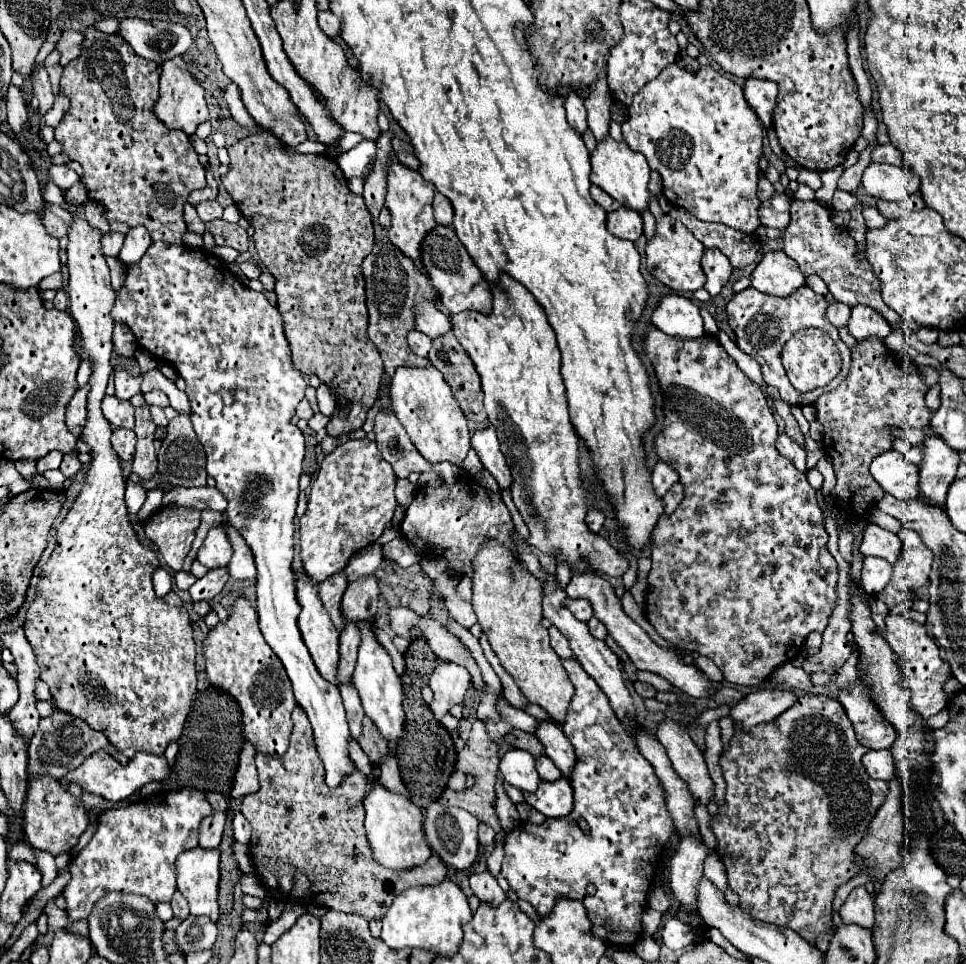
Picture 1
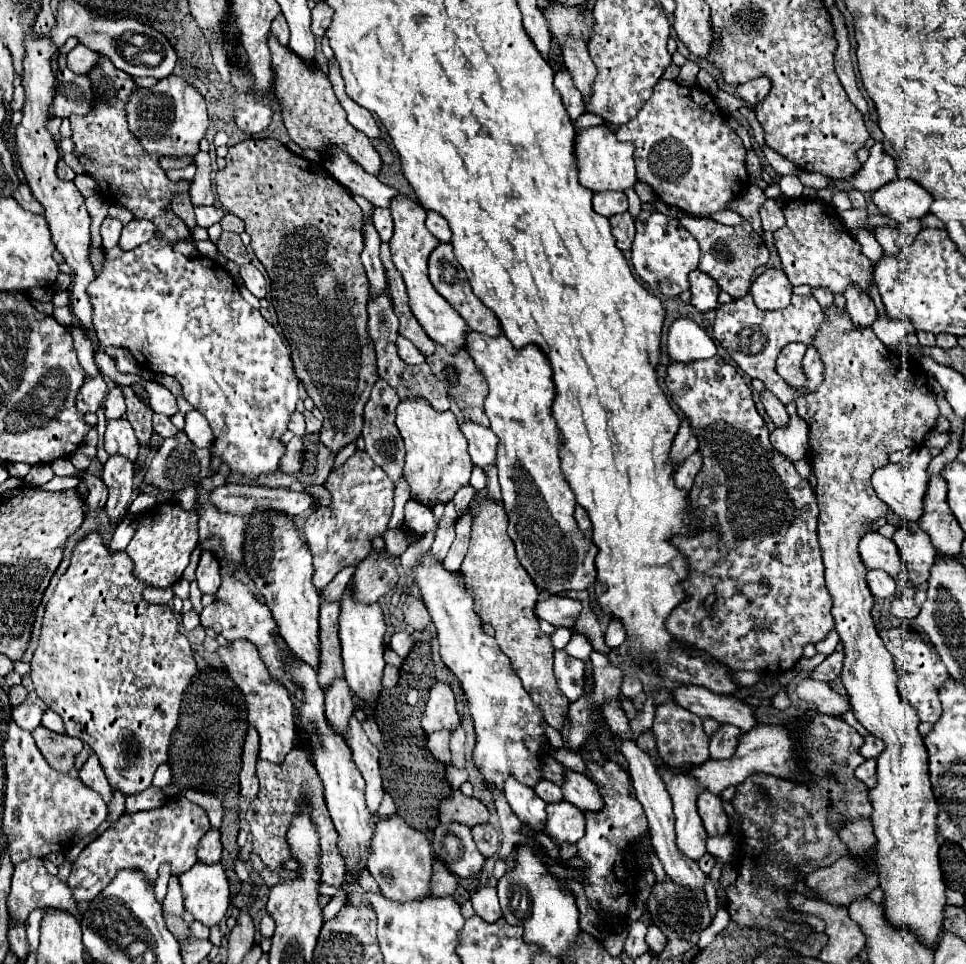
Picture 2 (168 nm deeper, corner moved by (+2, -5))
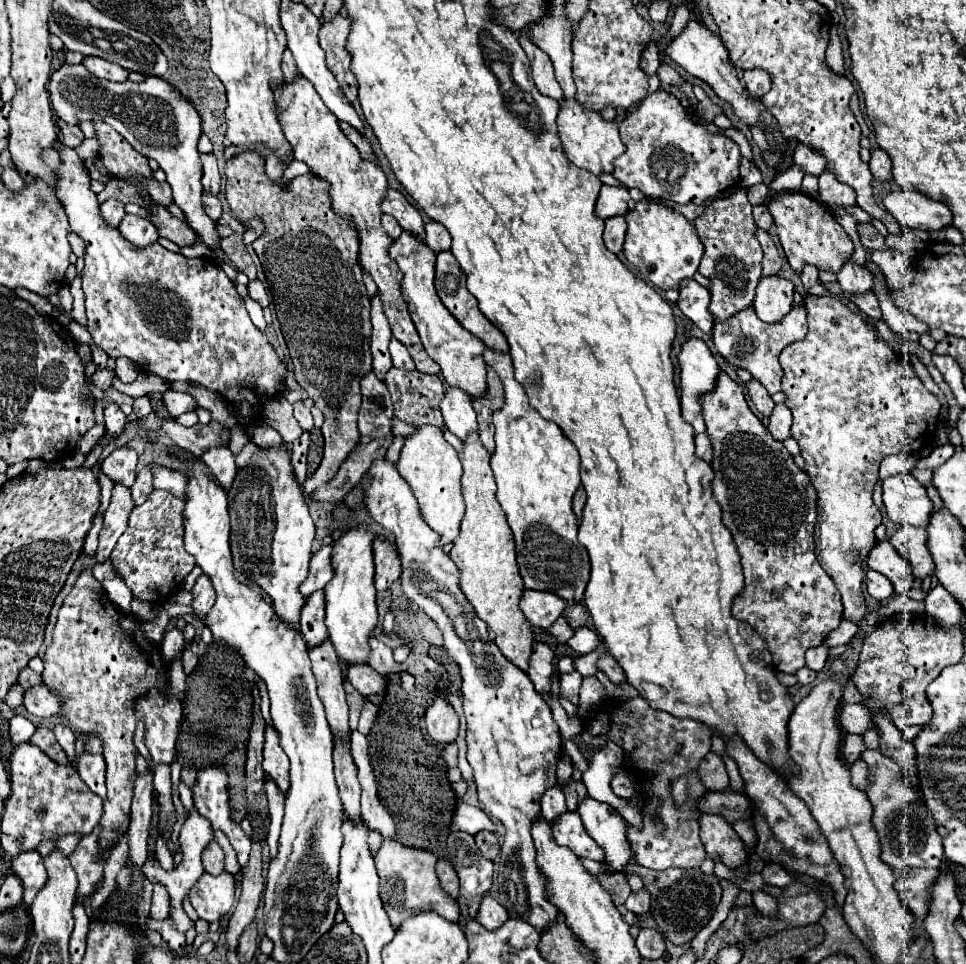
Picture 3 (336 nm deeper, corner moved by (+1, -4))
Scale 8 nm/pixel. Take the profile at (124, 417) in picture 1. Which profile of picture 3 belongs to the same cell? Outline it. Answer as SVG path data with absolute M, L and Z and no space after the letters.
M120 447L102 461L100 471L106 477L110 477L112 483L132 487L132 483L136 479L136 463L138 463L136 451L132 451L128 447Z

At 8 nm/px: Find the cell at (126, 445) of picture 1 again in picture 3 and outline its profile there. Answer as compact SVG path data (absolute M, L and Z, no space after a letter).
M114 485L112 491L112 501L110 507L106 509L104 515L104 525L98 537L98 551L96 551L96 563L108 561L118 537L126 531L128 527L128 515L134 509L130 501L130 489L122 489L122 485Z

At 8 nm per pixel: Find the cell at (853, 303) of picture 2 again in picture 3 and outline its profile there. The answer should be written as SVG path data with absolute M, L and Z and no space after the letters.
M848 259L838 273L838 283L846 293L866 293L872 289L874 275L866 269L866 265L858 265Z

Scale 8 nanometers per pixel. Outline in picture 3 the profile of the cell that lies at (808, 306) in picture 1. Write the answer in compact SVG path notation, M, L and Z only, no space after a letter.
M794 305L792 311L780 321L780 323L764 323L756 317L754 309L744 309L738 313L738 317L730 321L716 321L714 323L714 345L716 351L734 367L746 369L756 381L760 381L770 395L780 391L780 381L782 381L782 367L778 363L778 355L782 349L790 343L796 343L798 339L804 339L808 333L808 321L806 321L806 311L804 305Z

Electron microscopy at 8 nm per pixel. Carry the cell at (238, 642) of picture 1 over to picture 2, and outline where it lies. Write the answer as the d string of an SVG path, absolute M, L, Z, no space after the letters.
M235 640L235 642L229 642L227 646L219 646L217 658L223 662L227 674L239 686L247 702L247 714L249 714L247 720L259 732L259 738L261 738L259 758L275 762L275 764L283 762L283 758L295 746L295 734L297 734L295 712L285 686L269 674L269 668L265 666L257 646L251 644L249 640Z

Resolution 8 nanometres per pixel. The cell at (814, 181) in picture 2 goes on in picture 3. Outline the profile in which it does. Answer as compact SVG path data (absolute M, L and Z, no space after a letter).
M824 171L820 175L820 201L830 207L834 205L852 207L856 205L856 193L852 187L840 183L832 171Z

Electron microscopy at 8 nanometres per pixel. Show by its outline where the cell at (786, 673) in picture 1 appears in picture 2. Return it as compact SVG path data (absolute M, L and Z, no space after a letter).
M805 678L799 682L797 686L797 696L805 702L813 702L817 706L819 712L823 714L833 714L833 716L841 716L845 710L849 710L849 702L847 698L839 696L829 684L825 682L815 682L811 678Z

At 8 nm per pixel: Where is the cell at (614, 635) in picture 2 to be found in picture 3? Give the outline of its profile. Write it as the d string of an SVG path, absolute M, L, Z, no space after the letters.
M600 645L594 653L588 653L588 655L580 655L574 659L574 669L582 675L582 677L590 677L590 675L596 675L596 665L594 661L598 661L598 653L604 653L606 647Z

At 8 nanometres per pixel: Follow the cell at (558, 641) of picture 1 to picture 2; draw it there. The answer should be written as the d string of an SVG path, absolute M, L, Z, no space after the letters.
M555 650L555 678L559 682L561 692L575 702L583 694L583 674L585 662L569 656L565 650Z

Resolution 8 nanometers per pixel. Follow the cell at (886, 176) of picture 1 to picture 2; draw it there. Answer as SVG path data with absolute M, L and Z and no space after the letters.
M891 180L873 192L873 202L881 214L905 222L909 218L923 218L929 212L931 194L915 180Z

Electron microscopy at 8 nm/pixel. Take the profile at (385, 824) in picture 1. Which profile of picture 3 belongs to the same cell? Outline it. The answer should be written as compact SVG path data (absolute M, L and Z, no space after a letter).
M398 841L382 843L376 855L376 871L380 877L380 897L390 917L390 923L396 931L410 915L420 911L434 911L440 917L452 923L458 923L460 919L458 903L440 887L440 881L434 869L436 861L438 857L434 857L434 853L418 853L418 849L404 849L404 845L398 845Z

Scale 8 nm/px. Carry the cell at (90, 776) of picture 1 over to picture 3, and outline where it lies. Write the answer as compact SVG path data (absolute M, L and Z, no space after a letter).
M82 753L80 761L78 761L78 775L80 779L90 787L92 793L96 793L98 797L106 797L106 761L102 755L94 755L94 753Z

